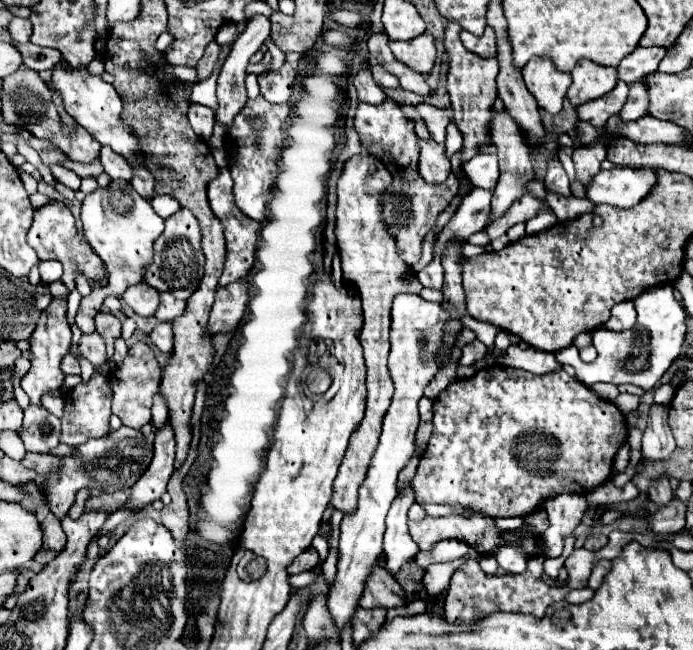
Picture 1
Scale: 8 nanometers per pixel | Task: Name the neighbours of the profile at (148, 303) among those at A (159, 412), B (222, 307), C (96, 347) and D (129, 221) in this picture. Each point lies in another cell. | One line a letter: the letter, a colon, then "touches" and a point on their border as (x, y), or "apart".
A: apart
B: apart
C: apart
D: touches (130, 286)

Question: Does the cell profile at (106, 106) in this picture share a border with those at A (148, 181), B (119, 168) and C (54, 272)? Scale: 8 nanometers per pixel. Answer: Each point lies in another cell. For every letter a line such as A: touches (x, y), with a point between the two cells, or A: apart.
A: touches (140, 168)
B: touches (118, 154)
C: apart

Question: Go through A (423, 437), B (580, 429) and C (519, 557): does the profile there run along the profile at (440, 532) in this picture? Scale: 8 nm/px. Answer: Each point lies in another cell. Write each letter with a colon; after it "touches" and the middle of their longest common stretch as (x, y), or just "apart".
A: apart
B: touches (460, 515)
C: touches (499, 547)

